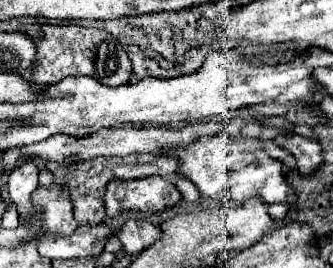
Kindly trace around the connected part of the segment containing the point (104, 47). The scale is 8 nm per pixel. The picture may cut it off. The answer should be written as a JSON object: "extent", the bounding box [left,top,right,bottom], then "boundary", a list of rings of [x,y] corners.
{"extent":[25,24,131,86],"boundary":[[[33,24],[25,34],[37,42],[37,62],[33,64],[33,82],[39,86],[57,84],[67,76],[93,76],[101,84],[121,86],[131,78],[131,62],[117,38],[105,30],[83,26]]]}

